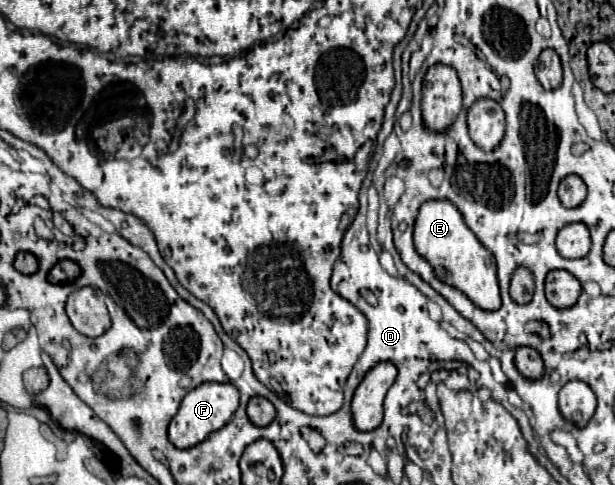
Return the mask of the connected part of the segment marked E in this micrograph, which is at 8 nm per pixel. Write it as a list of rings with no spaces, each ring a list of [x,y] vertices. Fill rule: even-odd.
[[[426,200],[420,206],[414,224],[414,246],[424,256],[436,276],[464,292],[478,308],[496,310],[500,308],[500,286],[496,260],[488,248],[476,238],[476,234],[466,226],[462,212],[450,200]]]

